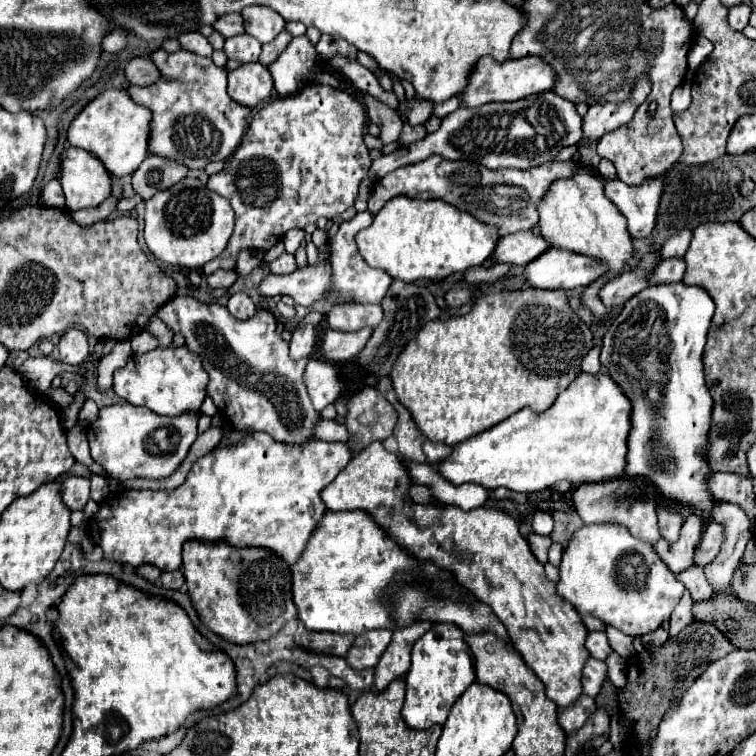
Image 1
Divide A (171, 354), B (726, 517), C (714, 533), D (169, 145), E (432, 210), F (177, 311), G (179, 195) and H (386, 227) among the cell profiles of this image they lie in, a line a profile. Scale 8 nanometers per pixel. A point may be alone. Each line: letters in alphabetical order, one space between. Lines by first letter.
A
B
C
D
E H
F
G

